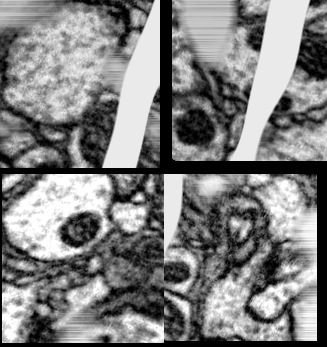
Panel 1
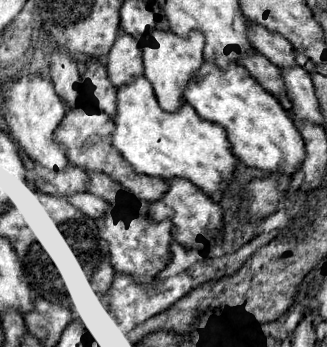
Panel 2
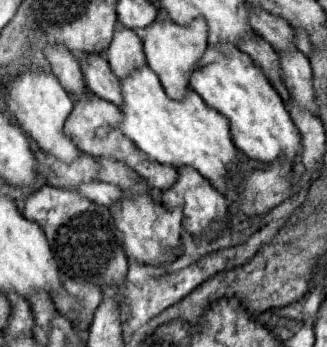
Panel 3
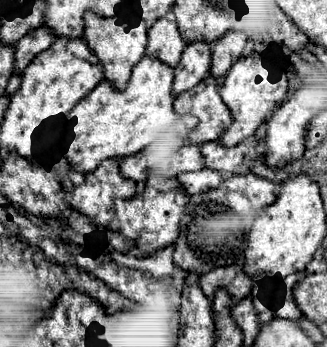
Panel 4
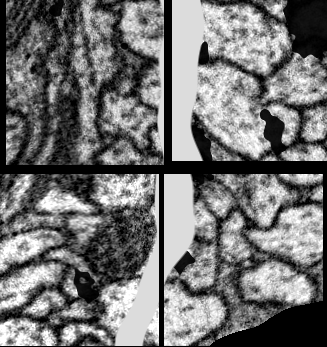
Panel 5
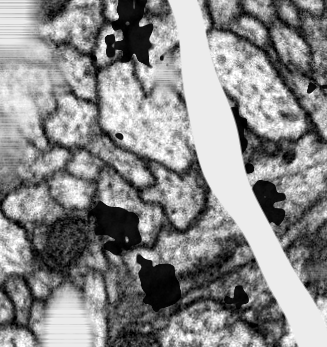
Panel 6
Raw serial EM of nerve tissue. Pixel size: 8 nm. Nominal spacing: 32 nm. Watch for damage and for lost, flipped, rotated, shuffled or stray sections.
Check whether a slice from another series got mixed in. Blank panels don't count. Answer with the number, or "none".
1

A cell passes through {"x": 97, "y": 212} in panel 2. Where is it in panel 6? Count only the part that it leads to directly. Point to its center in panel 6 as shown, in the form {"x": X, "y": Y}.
{"x": 75, "y": 194}

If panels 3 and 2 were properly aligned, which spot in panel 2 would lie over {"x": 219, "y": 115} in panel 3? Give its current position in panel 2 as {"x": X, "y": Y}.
{"x": 214, "y": 125}

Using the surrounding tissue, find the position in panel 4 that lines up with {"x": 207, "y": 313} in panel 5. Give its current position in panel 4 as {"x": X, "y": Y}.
{"x": 301, "y": 190}

